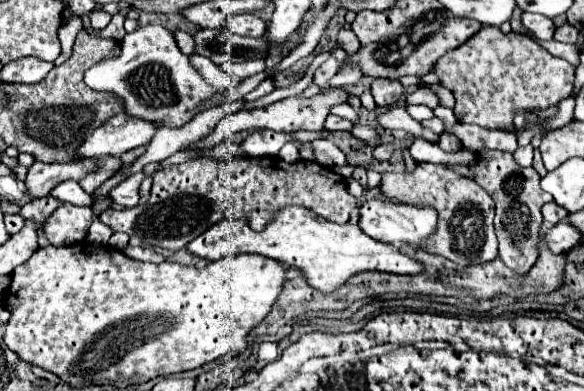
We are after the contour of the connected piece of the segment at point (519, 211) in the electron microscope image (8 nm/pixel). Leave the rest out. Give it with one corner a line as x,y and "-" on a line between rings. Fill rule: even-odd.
482,150
484,162
472,166
474,180
492,196
496,202
496,236
500,244
500,258
514,272
528,272
538,258
538,240
542,214
540,208
552,200
548,192
540,188
540,174
534,168
522,168
514,162
512,154
500,150

